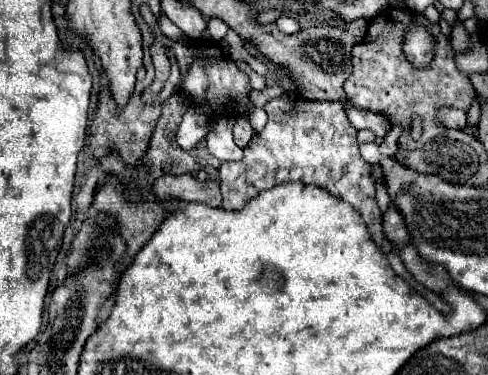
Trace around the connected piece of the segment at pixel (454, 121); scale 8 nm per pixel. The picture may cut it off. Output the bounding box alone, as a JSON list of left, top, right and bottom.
[438,109,466,129]

